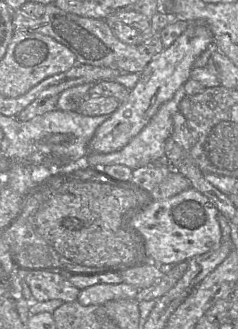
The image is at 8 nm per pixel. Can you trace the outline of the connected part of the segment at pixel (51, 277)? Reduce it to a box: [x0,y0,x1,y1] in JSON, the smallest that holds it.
[25,269,81,302]

